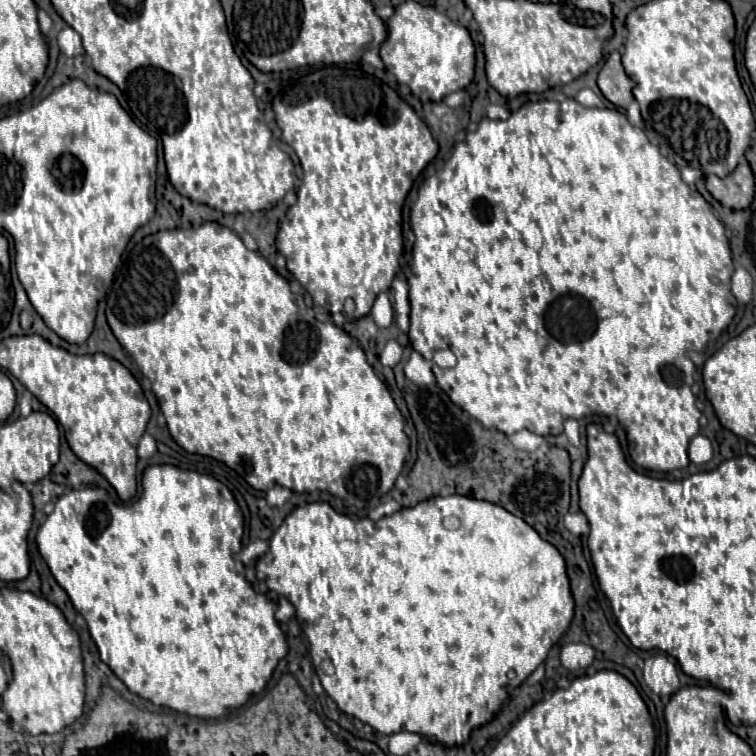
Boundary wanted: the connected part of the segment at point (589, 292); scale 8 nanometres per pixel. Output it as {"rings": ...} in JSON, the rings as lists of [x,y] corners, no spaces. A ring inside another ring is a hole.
{"rings":[[[566,98],[562,102],[528,102],[510,114],[508,120],[482,118],[478,128],[468,132],[466,140],[454,146],[454,152],[442,170],[438,170],[420,186],[418,200],[412,206],[410,224],[416,242],[412,252],[411,274],[408,277],[412,308],[408,338],[416,352],[438,365],[432,366],[438,386],[456,406],[482,422],[482,426],[496,428],[508,436],[520,430],[528,430],[538,436],[560,434],[566,418],[578,420],[598,412],[604,416],[616,416],[626,428],[628,442],[634,450],[628,454],[634,464],[660,472],[688,466],[686,450],[690,438],[698,434],[700,410],[696,408],[694,394],[690,392],[690,374],[694,364],[684,356],[684,352],[704,350],[706,344],[718,338],[718,334],[732,322],[736,312],[736,298],[730,292],[734,266],[724,226],[712,214],[710,204],[702,198],[702,194],[692,192],[682,182],[678,168],[668,162],[660,150],[648,142],[646,134],[632,126],[628,118],[622,116],[622,112],[608,108],[586,108],[574,98]]]}

